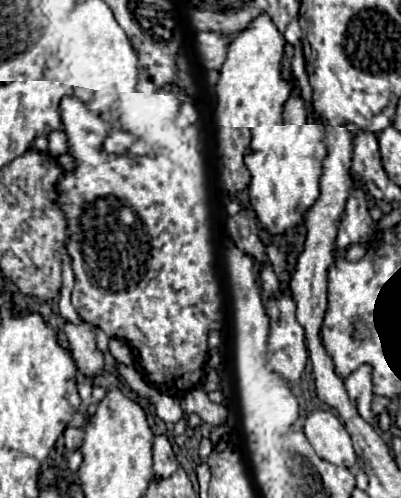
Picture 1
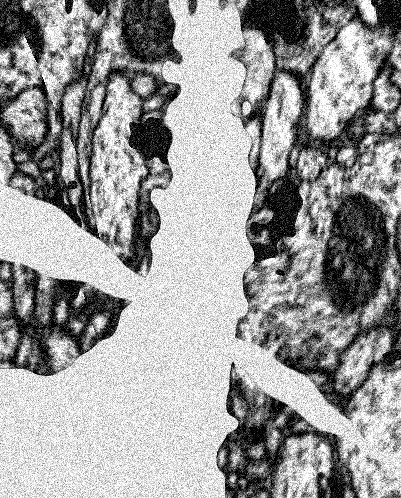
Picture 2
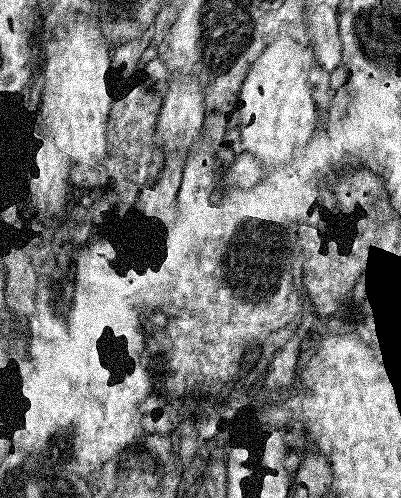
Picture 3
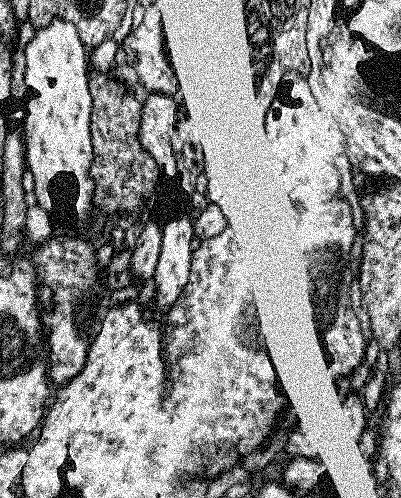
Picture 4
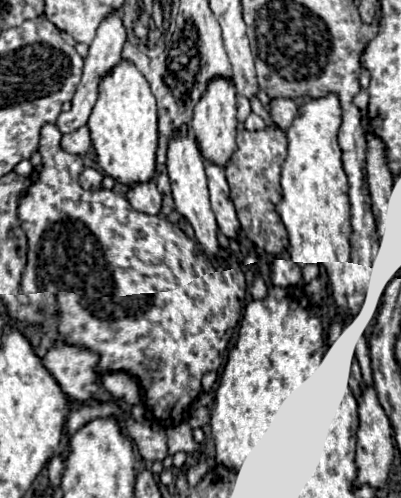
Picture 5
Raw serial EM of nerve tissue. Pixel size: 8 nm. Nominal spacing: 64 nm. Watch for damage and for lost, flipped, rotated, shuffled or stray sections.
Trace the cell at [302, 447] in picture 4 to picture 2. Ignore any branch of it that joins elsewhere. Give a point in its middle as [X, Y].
[369, 349]

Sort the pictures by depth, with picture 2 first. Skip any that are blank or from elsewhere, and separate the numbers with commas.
2, 5, 1, 3, 4

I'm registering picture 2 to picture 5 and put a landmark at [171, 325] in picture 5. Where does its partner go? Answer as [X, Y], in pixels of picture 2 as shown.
[285, 313]

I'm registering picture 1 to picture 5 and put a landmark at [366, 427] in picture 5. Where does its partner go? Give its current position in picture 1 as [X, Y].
[279, 338]

